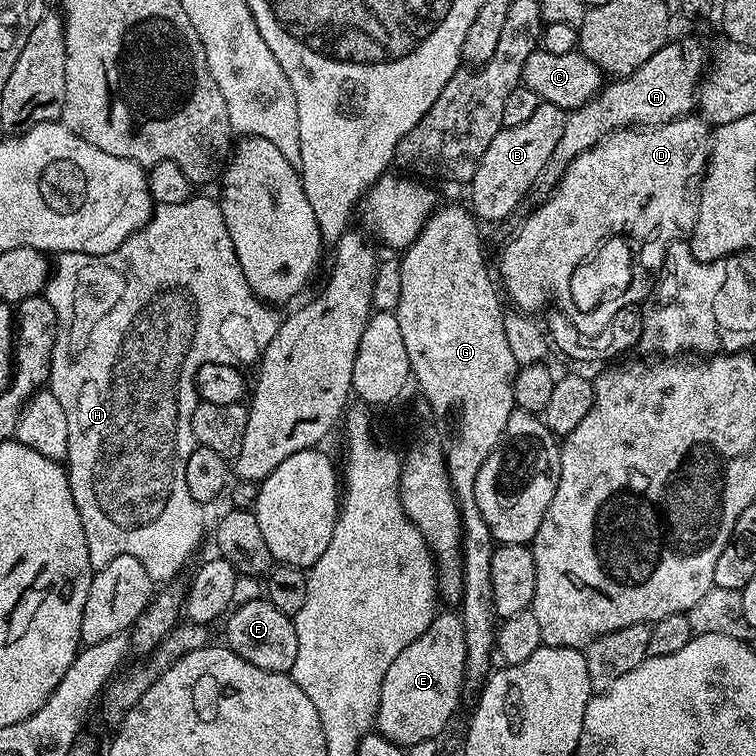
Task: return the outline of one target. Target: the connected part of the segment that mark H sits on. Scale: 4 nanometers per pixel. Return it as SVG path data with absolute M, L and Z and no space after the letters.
M193 195L192 199L181 204L158 204L153 207L152 217L118 250L101 256L87 256L81 252L61 252L55 257L54 267L48 277L46 295L50 306L54 306L56 315L56 337L54 354L50 362L48 384L51 392L62 402L66 410L68 435L68 459L66 471L78 514L82 518L82 530L86 534L86 546L90 554L90 566L94 570L106 567L114 558L133 556L146 566L153 582L172 579L192 556L192 551L200 544L204 536L205 509L194 498L190 498L190 489L186 486L186 458L190 458L193 448L197 447L194 430L190 426L190 414L194 414L198 403L196 395L196 372L210 362L225 364L232 358L232 348L242 348L242 366L257 363L265 352L266 346L278 332L281 321L276 318L265 301L254 295L252 287L242 274L238 254L234 254L234 242L230 242L230 230L226 230L224 215L219 203L208 196Z

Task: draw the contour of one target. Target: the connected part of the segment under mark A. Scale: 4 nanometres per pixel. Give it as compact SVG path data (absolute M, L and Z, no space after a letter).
M688 40L684 48L675 42L669 42L658 50L634 74L622 76L605 83L596 95L589 98L584 105L569 111L564 117L564 129L554 154L544 168L538 181L539 191L551 193L560 176L586 150L590 150L599 140L607 138L619 128L633 126L655 126L689 115L697 107L698 89L706 72L704 48L696 40Z

